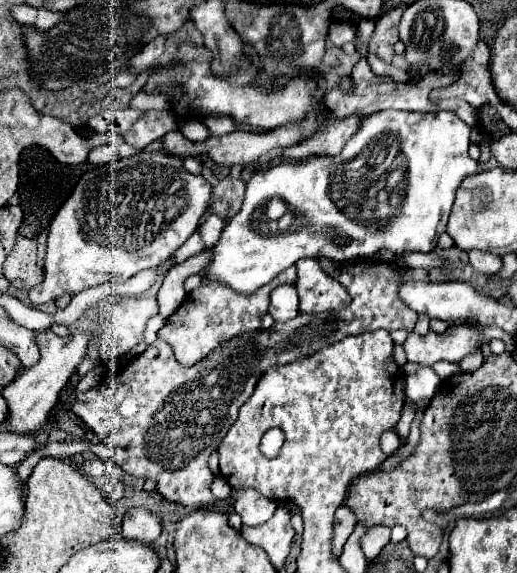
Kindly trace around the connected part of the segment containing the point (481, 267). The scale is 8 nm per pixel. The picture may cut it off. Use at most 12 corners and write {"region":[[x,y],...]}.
{"region":[[471,251],[469,261],[477,273],[501,271],[501,261],[493,253]]}

